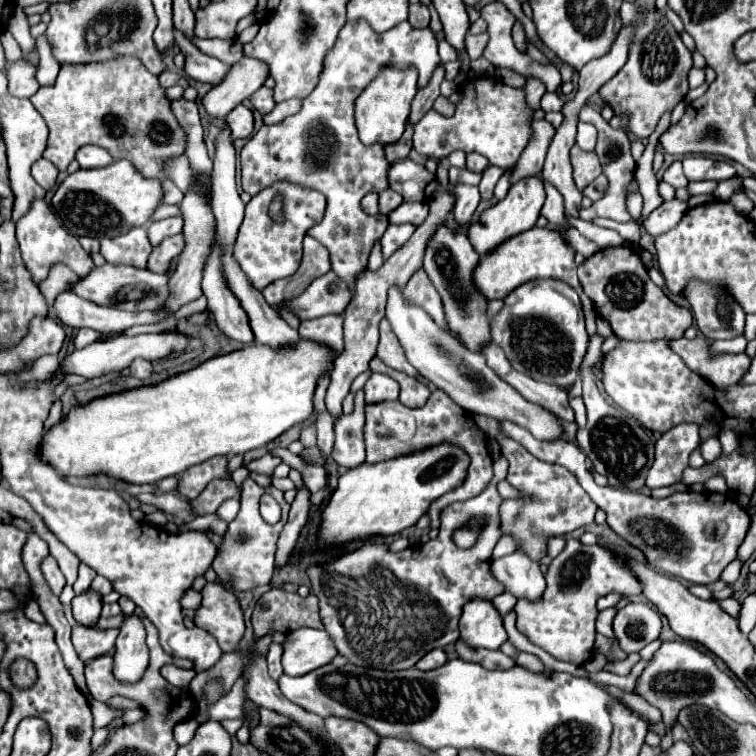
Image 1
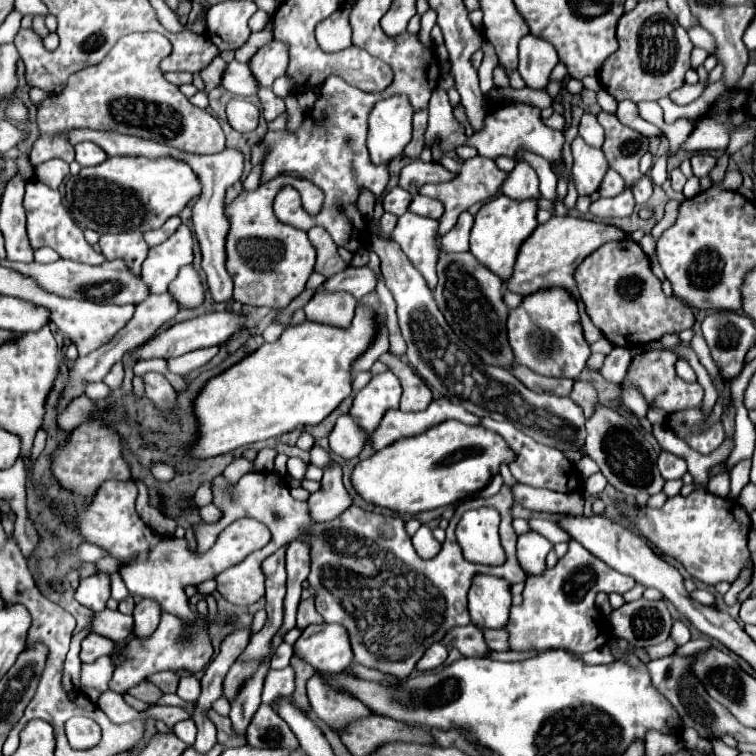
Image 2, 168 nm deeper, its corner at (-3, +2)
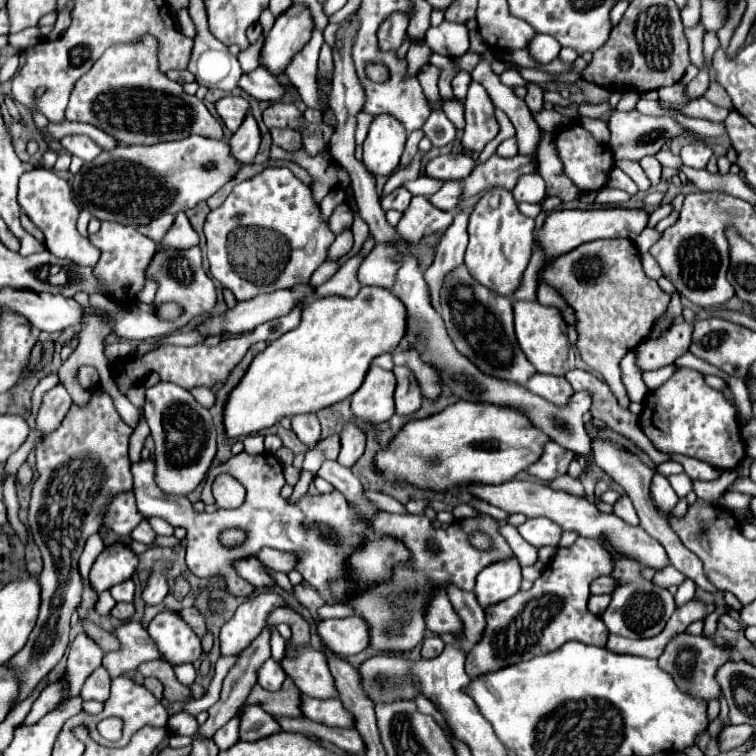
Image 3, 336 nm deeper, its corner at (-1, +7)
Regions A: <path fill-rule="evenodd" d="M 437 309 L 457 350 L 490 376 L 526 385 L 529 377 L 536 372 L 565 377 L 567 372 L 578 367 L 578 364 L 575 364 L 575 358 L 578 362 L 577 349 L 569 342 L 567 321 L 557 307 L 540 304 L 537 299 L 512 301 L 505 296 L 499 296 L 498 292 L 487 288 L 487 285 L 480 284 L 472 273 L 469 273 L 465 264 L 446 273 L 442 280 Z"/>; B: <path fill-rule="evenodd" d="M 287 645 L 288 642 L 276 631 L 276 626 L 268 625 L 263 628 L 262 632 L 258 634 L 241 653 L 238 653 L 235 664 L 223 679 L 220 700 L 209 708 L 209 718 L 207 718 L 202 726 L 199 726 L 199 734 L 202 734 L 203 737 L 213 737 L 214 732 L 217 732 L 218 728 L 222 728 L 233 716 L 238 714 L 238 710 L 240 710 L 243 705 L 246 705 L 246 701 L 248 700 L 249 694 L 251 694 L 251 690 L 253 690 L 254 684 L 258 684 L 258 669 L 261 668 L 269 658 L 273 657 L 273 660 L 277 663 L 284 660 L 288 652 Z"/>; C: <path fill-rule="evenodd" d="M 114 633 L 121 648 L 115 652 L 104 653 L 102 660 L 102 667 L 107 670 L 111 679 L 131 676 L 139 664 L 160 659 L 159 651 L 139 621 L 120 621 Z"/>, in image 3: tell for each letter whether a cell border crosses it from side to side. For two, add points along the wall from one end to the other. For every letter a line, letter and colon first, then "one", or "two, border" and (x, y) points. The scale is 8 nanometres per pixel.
A: two, border (512, 301), (513, 331), (516, 342), (524, 353), (525, 358), (536, 371)
B: two, border (266, 626), (271, 632), (269, 645), (272, 656)
C: one

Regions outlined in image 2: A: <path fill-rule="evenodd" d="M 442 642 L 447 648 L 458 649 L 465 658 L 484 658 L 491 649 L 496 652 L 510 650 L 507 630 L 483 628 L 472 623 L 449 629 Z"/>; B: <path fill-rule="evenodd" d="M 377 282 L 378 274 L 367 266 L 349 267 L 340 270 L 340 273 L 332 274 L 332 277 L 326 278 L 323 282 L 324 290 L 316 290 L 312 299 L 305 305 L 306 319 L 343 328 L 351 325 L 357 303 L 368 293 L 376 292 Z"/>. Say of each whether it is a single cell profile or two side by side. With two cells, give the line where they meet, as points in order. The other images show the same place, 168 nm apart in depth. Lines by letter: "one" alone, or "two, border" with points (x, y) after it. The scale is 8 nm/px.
A: two, border (476, 624), (482, 633), (488, 650)
B: two, border (324, 290), (346, 291), (358, 301)

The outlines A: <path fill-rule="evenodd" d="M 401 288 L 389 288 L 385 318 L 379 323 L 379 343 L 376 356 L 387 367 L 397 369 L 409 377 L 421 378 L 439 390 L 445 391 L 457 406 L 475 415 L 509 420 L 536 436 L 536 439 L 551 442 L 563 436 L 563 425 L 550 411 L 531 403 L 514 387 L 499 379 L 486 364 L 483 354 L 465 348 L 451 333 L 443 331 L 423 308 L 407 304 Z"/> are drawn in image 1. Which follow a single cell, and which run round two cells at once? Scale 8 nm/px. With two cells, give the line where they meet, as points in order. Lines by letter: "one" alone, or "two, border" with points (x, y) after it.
A: two, border (385, 317), (391, 331), (404, 351), (405, 358), (421, 377)

